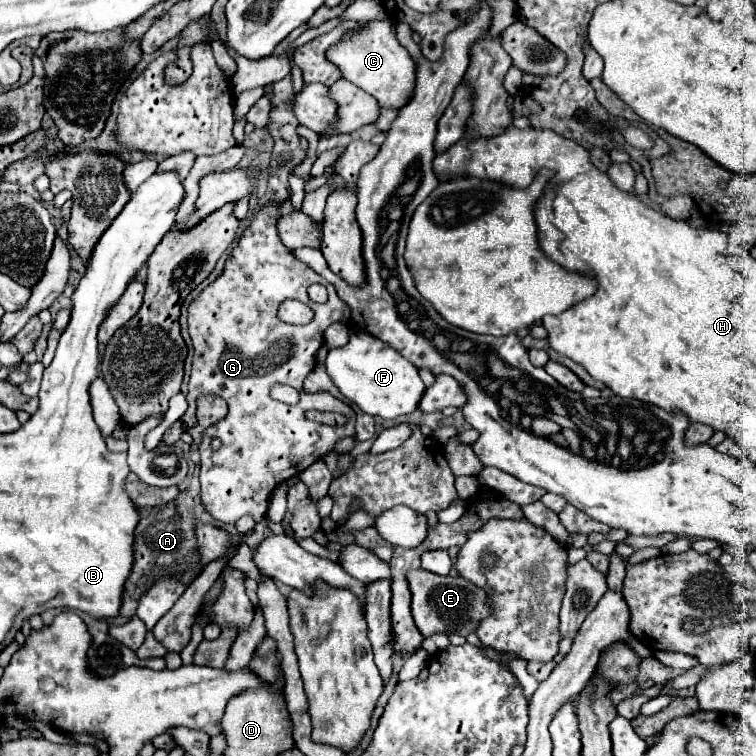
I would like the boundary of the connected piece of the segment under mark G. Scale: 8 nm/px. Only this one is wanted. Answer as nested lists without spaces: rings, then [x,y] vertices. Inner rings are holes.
[[[269,200],[259,208],[259,212],[253,216],[251,224],[241,234],[237,246],[231,250],[231,254],[225,262],[223,274],[213,284],[209,284],[189,306],[189,334],[191,334],[193,346],[195,346],[195,356],[193,356],[193,370],[191,370],[189,392],[187,392],[189,408],[181,420],[187,426],[197,424],[195,400],[199,394],[217,394],[229,404],[229,414],[225,416],[225,420],[205,428],[201,434],[201,444],[199,444],[201,502],[203,502],[205,510],[223,524],[235,524],[241,516],[253,516],[253,520],[259,524],[265,518],[269,498],[279,484],[301,474],[307,466],[317,462],[323,454],[331,452],[331,448],[337,440],[341,440],[345,436],[355,436],[355,412],[351,406],[337,400],[329,392],[307,394],[303,390],[303,380],[317,364],[315,356],[317,356],[319,348],[323,346],[325,328],[333,322],[347,324],[351,318],[351,310],[349,310],[349,306],[345,306],[345,302],[337,296],[335,288],[325,278],[321,278],[313,268],[309,268],[287,246],[281,244],[281,238],[277,234],[277,220],[281,218],[279,208],[281,208],[281,204],[277,200]],[[315,282],[323,284],[329,290],[329,300],[325,304],[315,304],[307,296],[307,288]],[[287,298],[307,304],[315,312],[313,320],[305,326],[291,326],[291,324],[281,322],[277,318],[277,308]],[[275,382],[297,388],[299,402],[295,405],[286,405],[273,400],[270,390]],[[309,410],[339,412],[347,418],[347,424],[325,426],[325,424],[311,422],[305,418],[305,412],[309,412]],[[213,438],[221,440],[219,450],[211,448]]]

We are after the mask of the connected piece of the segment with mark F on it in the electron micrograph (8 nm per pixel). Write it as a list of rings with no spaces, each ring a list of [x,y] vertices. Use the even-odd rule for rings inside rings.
[[[351,332],[349,342],[343,348],[329,350],[325,368],[341,394],[371,416],[393,420],[411,414],[417,410],[421,394],[425,392],[425,384],[421,382],[417,368],[369,332]]]

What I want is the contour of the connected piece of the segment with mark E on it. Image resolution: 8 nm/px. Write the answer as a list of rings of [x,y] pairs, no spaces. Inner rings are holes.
[[[419,568],[419,570],[407,572],[407,584],[411,590],[413,618],[423,636],[431,636],[435,632],[443,632],[443,634],[459,632],[467,636],[471,630],[479,626],[483,618],[489,616],[485,592],[475,584],[463,580],[461,576],[439,576]],[[457,622],[463,622],[463,624],[457,624]]]

